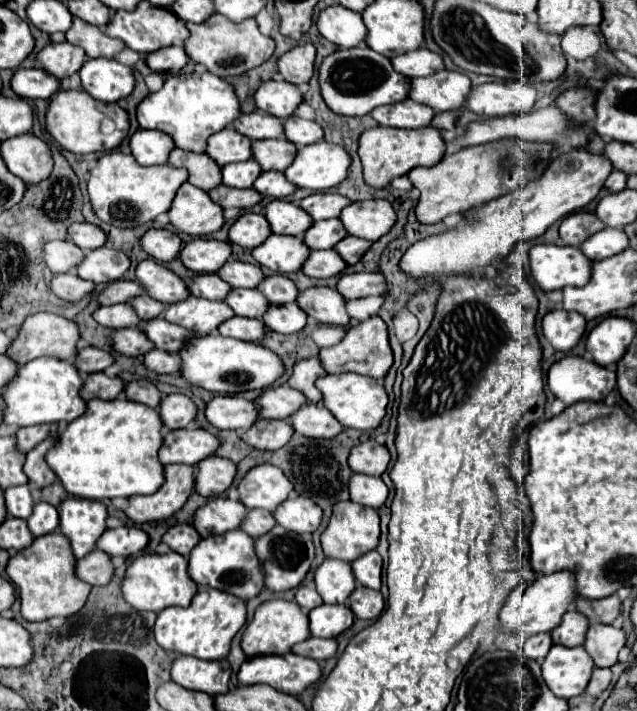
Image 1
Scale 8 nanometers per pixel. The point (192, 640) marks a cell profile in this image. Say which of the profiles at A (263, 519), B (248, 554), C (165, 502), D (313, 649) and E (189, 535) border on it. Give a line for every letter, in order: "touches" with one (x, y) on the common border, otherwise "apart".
A: apart
B: touches (225, 592)
C: apart
D: apart
E: apart

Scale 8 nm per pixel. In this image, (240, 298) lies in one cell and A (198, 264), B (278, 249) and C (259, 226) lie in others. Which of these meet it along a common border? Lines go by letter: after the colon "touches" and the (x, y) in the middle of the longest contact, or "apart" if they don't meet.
A: apart
B: apart
C: apart

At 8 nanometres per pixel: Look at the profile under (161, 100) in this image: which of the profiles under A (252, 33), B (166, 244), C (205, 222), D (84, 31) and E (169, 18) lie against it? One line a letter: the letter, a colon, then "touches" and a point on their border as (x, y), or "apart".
A: touches (214, 74)
B: apart
C: apart
D: apart
E: apart

